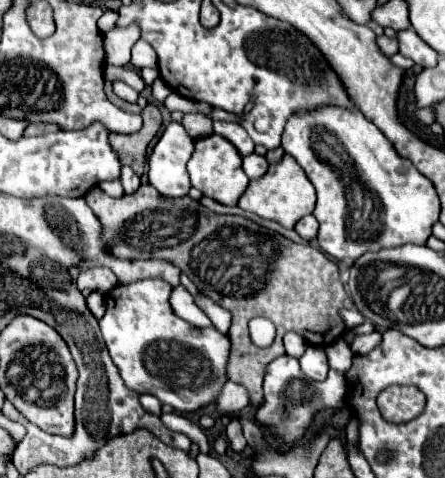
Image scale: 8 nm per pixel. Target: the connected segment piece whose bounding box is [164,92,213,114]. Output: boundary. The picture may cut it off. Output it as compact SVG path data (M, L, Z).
M172 92L164 101L167 110L181 111L183 113L204 113L209 114L213 107L205 102L195 102L189 100L176 92Z

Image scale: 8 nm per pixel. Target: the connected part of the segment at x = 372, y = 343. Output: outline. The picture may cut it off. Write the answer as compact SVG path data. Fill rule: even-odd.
M375 331L371 335L359 335L353 343L351 343L351 351L355 355L367 355L369 351L373 351L377 345L381 343L381 333Z

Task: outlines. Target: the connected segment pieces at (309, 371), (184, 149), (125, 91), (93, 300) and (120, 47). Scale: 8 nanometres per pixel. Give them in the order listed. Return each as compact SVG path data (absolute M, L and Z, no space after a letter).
M309 345L307 351L303 353L303 357L299 359L303 373L311 379L311 381L325 381L327 379L327 357L325 357L325 349L319 345Z
M171 121L149 157L149 183L161 195L183 197L189 193L191 181L189 181L189 173L187 173L187 161L193 155L193 149L195 149L195 141L191 137L187 137L187 131L183 129L183 125L177 121Z
M115 81L115 83L113 83L113 91L115 91L117 97L121 97L121 99L130 103L136 103L139 97L139 93L135 91L135 89L131 89L129 85L123 85L121 81Z
M93 291L89 297L87 297L87 307L91 309L91 313L95 313L97 319L103 317L105 313L105 303L103 303L103 293L99 291Z
M129 25L127 29L111 29L105 33L105 53L107 53L107 63L113 65L127 65L131 61L131 47L139 39L139 27Z

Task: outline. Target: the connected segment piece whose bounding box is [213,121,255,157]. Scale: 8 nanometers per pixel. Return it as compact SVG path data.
M215 121L213 125L213 131L223 135L225 139L229 139L237 149L239 153L245 157L249 153L253 153L255 149L255 143L251 141L251 137L247 135L247 131L239 125L239 123L225 123L225 121Z

